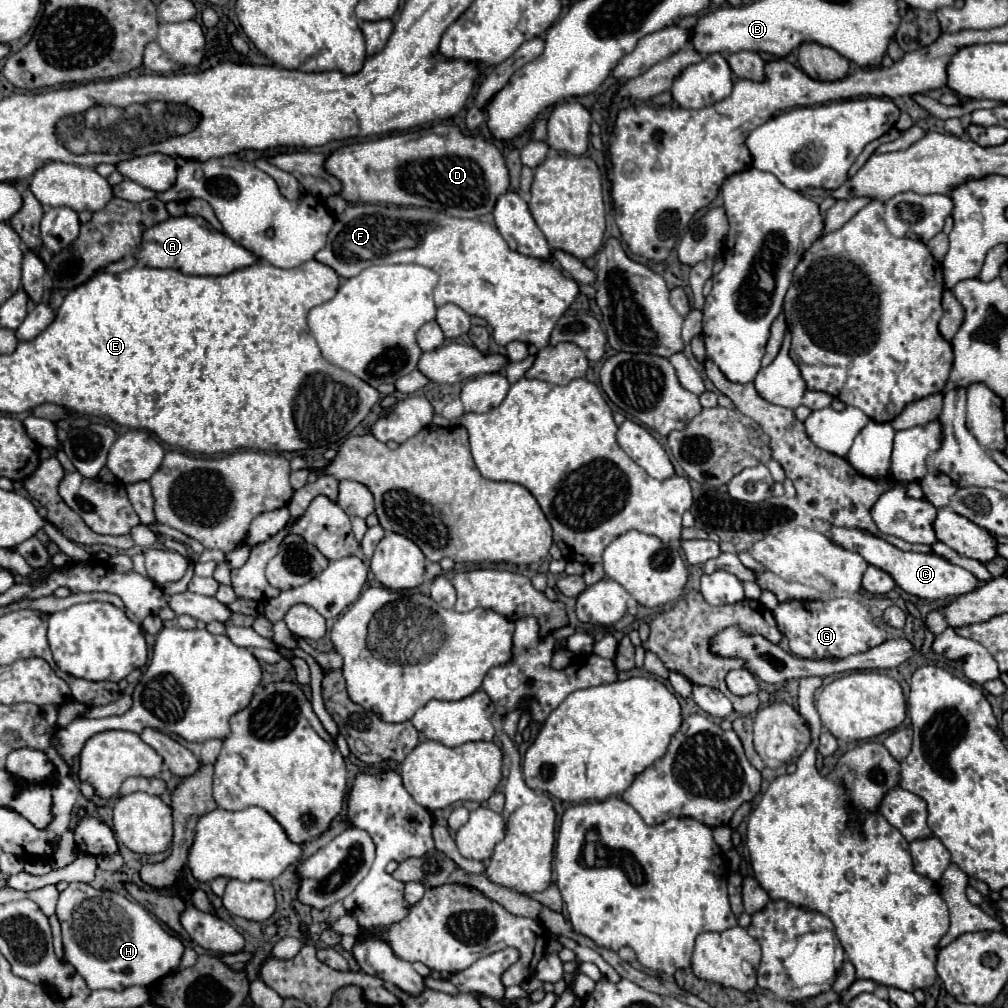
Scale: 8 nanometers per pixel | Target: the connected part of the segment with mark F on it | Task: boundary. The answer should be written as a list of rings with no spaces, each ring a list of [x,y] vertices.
[[[350,204],[350,206],[336,218],[336,224],[334,224],[332,232],[328,234],[328,244],[326,244],[324,250],[320,250],[320,252],[316,254],[316,260],[336,270],[336,274],[338,274],[340,278],[339,288],[348,278],[358,276],[360,270],[368,268],[368,264],[400,264],[400,262],[408,264],[408,262],[414,262],[414,264],[428,266],[428,268],[432,268],[432,270],[440,276],[438,286],[436,286],[436,290],[434,290],[436,306],[444,306],[446,302],[452,302],[452,304],[460,306],[462,310],[466,310],[468,314],[474,314],[474,316],[484,318],[484,320],[494,328],[494,334],[492,334],[492,336],[494,336],[494,340],[496,340],[500,346],[506,346],[506,344],[512,342],[512,340],[520,340],[520,342],[526,342],[526,344],[534,344],[538,350],[540,350],[540,348],[546,348],[546,346],[550,344],[550,334],[552,334],[552,330],[554,330],[554,326],[556,326],[556,322],[558,322],[558,318],[568,310],[568,306],[570,306],[570,304],[576,300],[576,296],[580,294],[578,284],[576,284],[572,278],[564,276],[562,270],[558,270],[556,266],[552,266],[550,260],[542,260],[542,258],[534,258],[534,256],[524,256],[524,254],[520,254],[520,252],[510,250],[508,242],[500,236],[500,232],[498,232],[496,226],[492,226],[492,224],[488,224],[488,222],[480,222],[480,220],[456,218],[456,216],[450,216],[450,214],[446,214],[446,212],[438,212],[438,210],[432,210],[432,208],[416,208],[416,206],[404,206],[404,208],[402,208],[402,206],[386,206],[386,204]]]

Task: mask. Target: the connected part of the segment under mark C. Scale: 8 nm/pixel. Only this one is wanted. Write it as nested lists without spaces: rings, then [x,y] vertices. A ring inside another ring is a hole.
[[[832,528],[832,540],[836,544],[840,544],[846,550],[852,552],[860,552],[860,556],[864,556],[864,560],[872,566],[878,566],[882,570],[886,570],[894,582],[908,594],[926,598],[926,600],[938,600],[938,598],[948,598],[948,596],[958,596],[958,594],[968,594],[976,588],[976,576],[972,576],[968,570],[964,570],[962,566],[956,566],[948,560],[944,560],[938,554],[920,554],[920,552],[904,552],[896,546],[892,546],[890,542],[872,536],[872,534],[864,534],[862,530],[854,530],[854,528]]]

